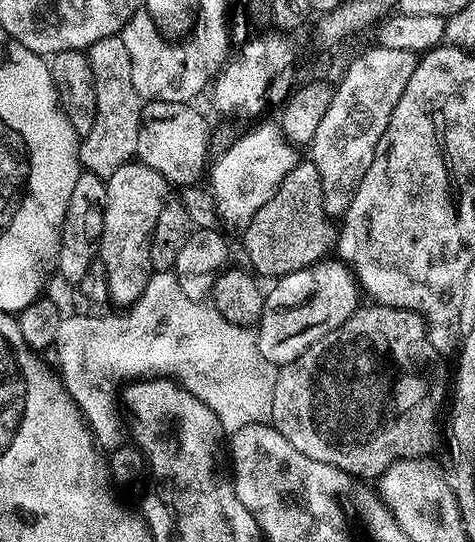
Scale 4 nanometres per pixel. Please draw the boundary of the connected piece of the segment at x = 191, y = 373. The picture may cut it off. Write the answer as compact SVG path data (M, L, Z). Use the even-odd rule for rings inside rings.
M155 272L150 277L148 286L144 286L144 294L140 294L140 298L135 304L129 305L125 310L114 311L118 312L112 313L111 316L74 317L66 314L61 317L52 352L58 355L59 369L57 368L57 371L60 373L62 384L66 387L66 393L71 398L81 398L86 391L91 392L96 398L101 396L113 397L114 380L130 382L135 378L169 378L182 385L183 388L187 388L193 396L200 398L200 402L204 402L204 406L208 406L208 410L212 410L212 414L216 414L216 418L222 424L223 433L233 434L236 430L240 430L240 426L248 426L249 424L271 423L272 396L276 394L276 378L278 377L279 365L268 362L268 358L264 358L264 354L260 354L258 337L250 328L241 328L239 324L228 322L228 318L224 318L224 314L220 314L220 310L216 310L213 303L188 298L188 294L184 294L184 290L180 290L173 272Z

